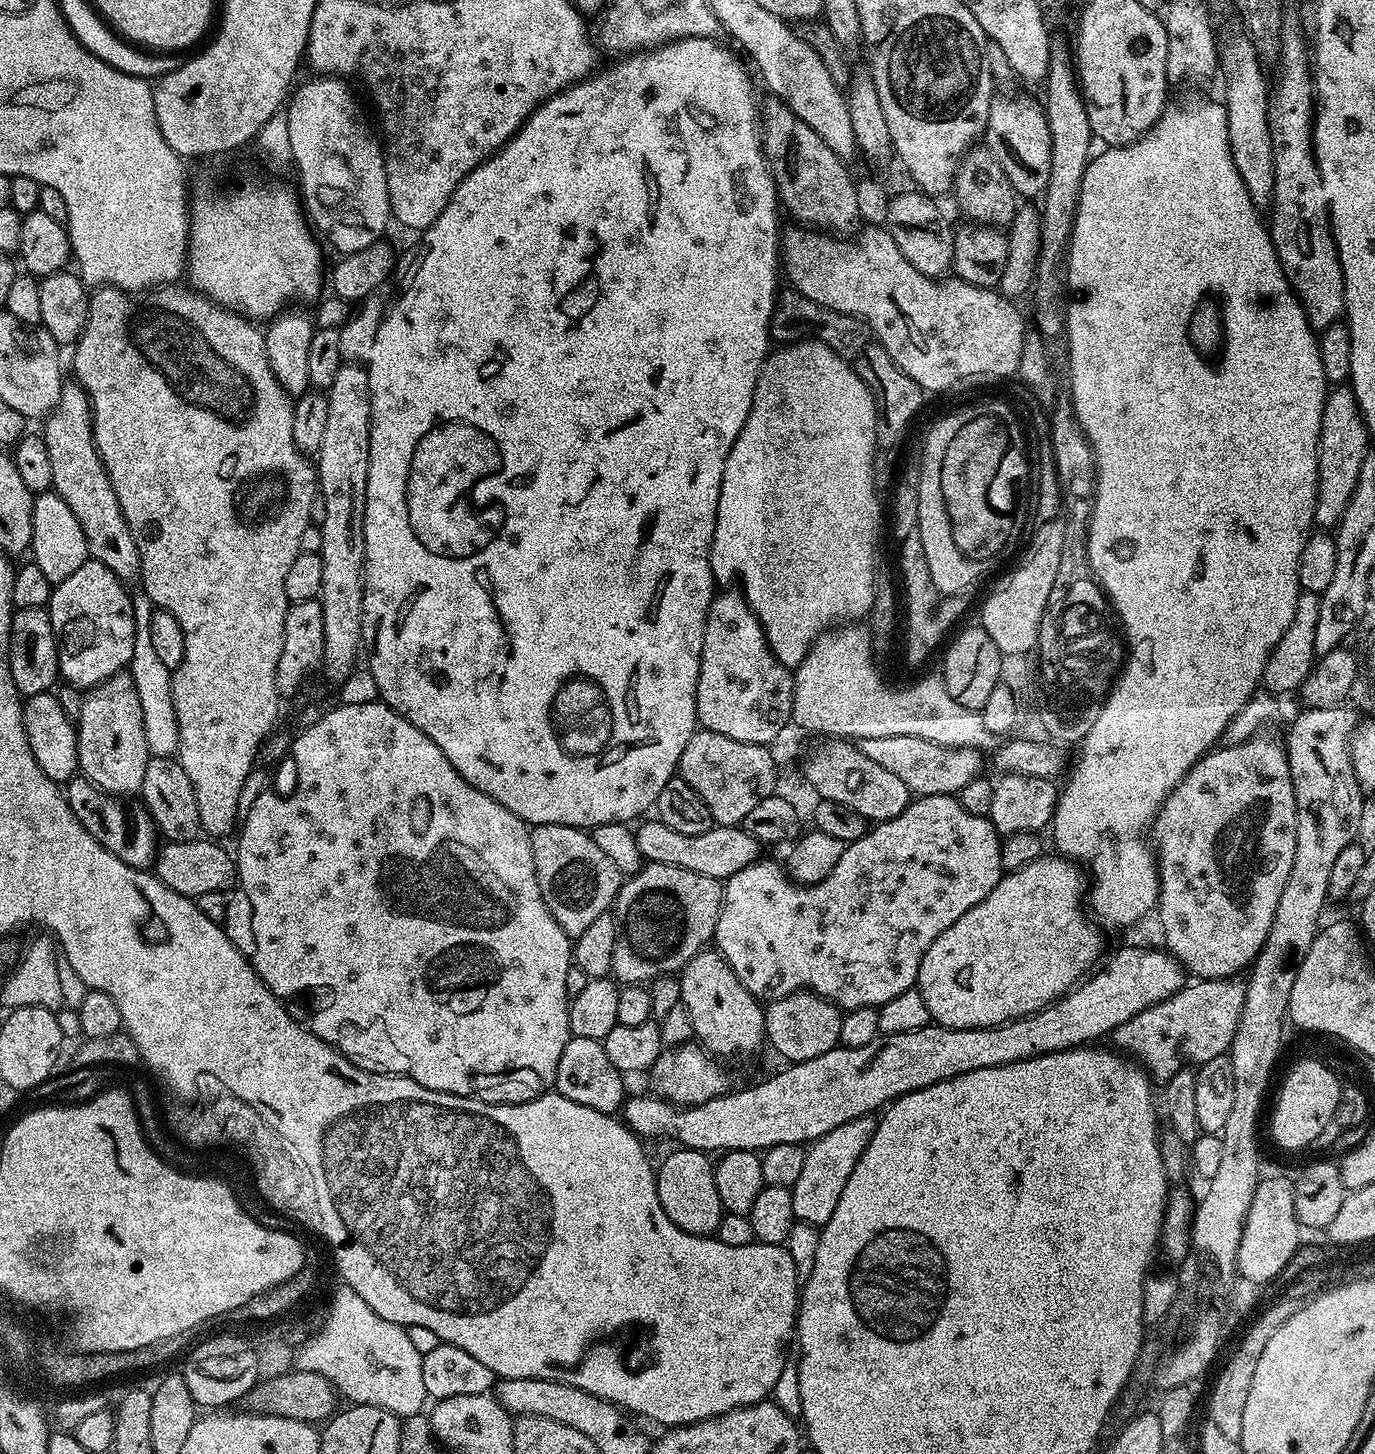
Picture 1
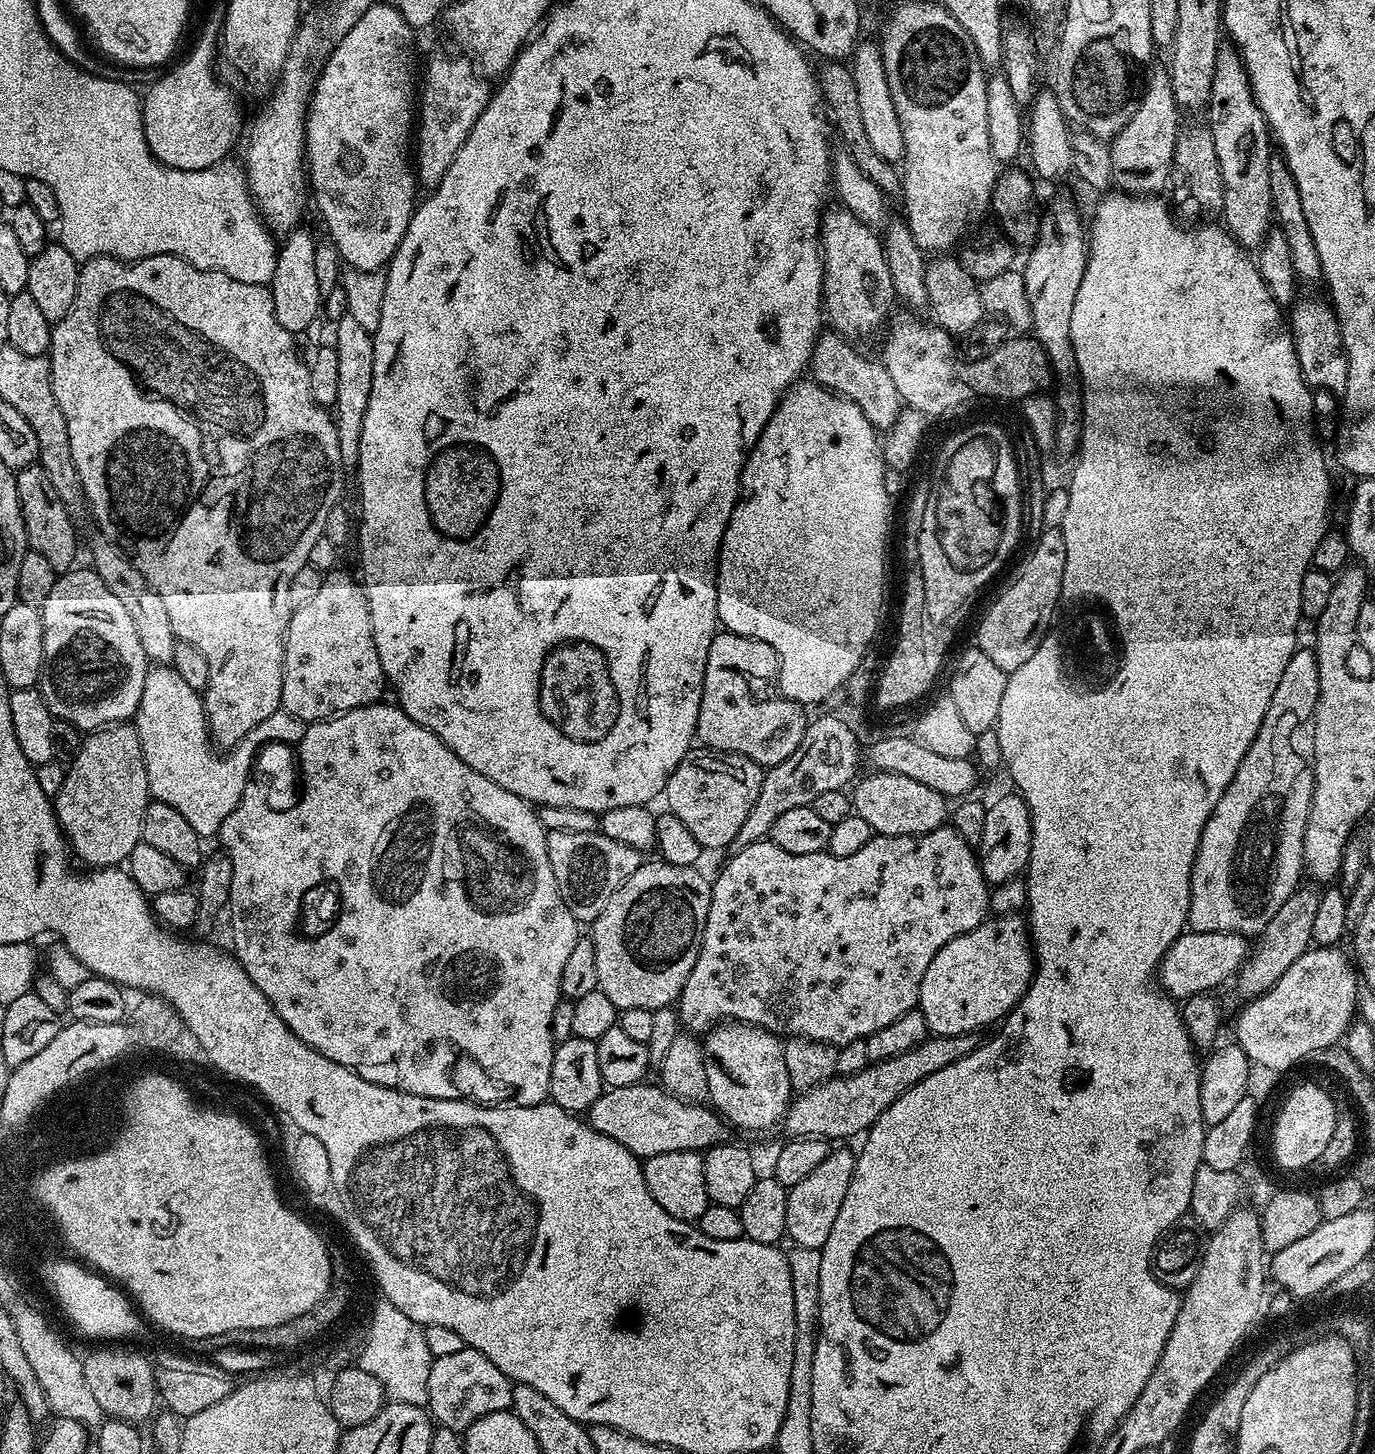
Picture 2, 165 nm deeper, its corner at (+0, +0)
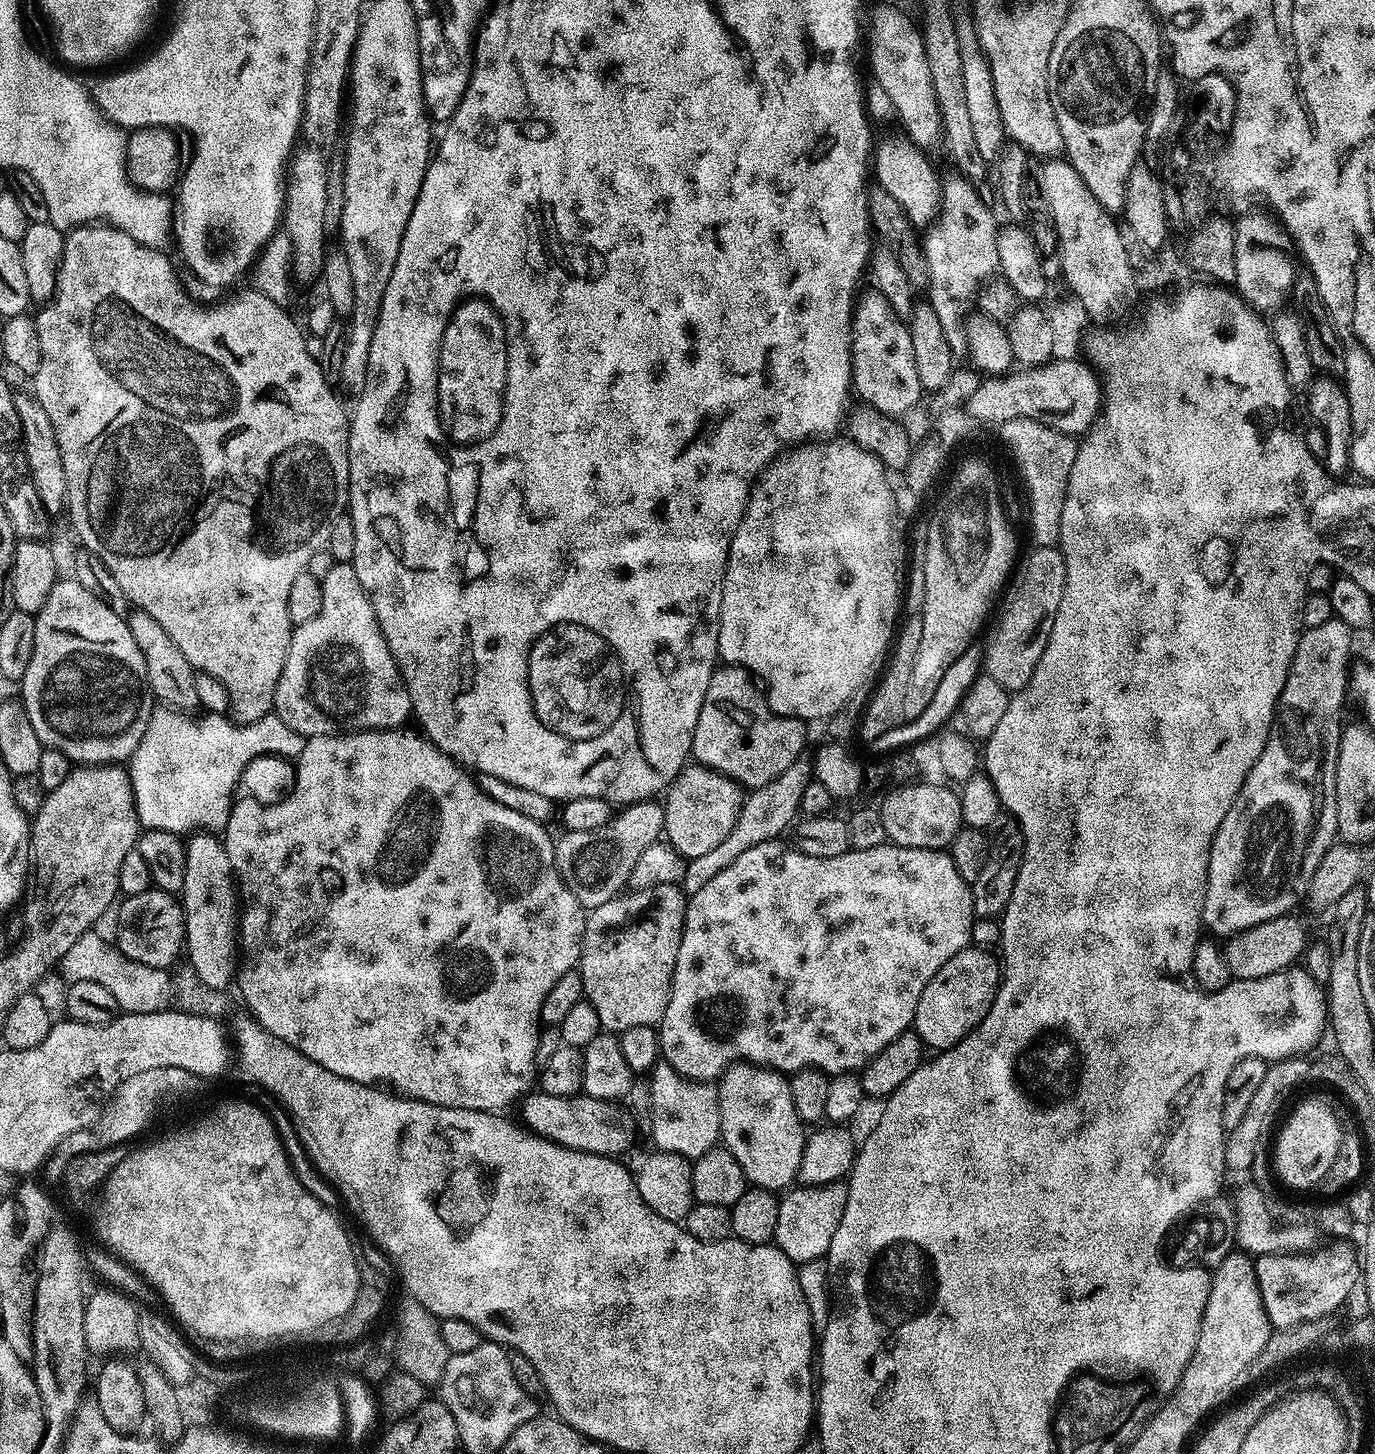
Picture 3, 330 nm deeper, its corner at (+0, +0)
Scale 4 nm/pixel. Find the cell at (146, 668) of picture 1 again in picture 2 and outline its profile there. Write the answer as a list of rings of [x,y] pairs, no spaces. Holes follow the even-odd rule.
[[[157,664],[149,667],[146,674],[146,684],[142,686],[142,702],[138,702],[134,727],[142,746],[151,799],[166,806],[174,806],[174,810],[178,810],[178,814],[182,814],[182,818],[186,818],[186,822],[194,826],[198,835],[208,838],[219,833],[222,822],[226,822],[234,806],[238,806],[246,786],[250,783],[251,776],[248,775],[253,775],[260,749],[270,743],[299,745],[306,724],[305,721],[294,718],[294,714],[289,712],[283,710],[275,712],[270,714],[270,718],[266,718],[266,722],[258,722],[258,726],[254,726],[254,730],[250,730],[250,734],[246,734],[246,738],[242,738],[235,748],[220,754],[224,756],[215,756],[212,753],[214,744],[210,739],[201,693],[194,686],[188,685],[176,668],[167,664]]]

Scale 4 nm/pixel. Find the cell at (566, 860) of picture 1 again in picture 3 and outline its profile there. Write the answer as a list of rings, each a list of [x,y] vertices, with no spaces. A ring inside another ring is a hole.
[[[650,799],[621,807],[604,828],[595,828],[589,832],[565,831],[564,837],[555,841],[556,869],[564,885],[571,890],[574,898],[578,898],[581,908],[597,908],[621,895],[634,870],[634,862],[642,858],[642,850],[646,850],[646,846],[661,839],[663,831],[663,803]]]

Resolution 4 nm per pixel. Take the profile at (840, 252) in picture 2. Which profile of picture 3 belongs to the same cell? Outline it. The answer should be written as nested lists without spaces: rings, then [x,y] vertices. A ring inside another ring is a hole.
[[[870,290],[855,301],[852,314],[852,388],[861,396],[863,403],[897,418],[904,415],[915,406],[922,395],[922,387],[918,378],[918,367],[915,366],[914,349],[911,345],[908,325],[899,314],[891,308],[890,302],[877,290]]]

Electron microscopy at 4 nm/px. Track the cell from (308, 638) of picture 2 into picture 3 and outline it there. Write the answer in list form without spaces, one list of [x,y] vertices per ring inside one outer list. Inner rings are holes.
[[[337,562],[320,582],[322,586],[322,610],[310,618],[310,622],[295,625],[290,638],[290,650],[286,654],[286,666],[282,666],[282,678],[278,678],[276,687],[275,715],[298,730],[305,738],[310,736],[331,736],[339,724],[355,726],[360,730],[370,728],[398,728],[407,725],[412,716],[410,694],[404,689],[404,680],[400,677],[394,654],[386,646],[386,638],[378,626],[374,606],[358,582],[351,563]]]

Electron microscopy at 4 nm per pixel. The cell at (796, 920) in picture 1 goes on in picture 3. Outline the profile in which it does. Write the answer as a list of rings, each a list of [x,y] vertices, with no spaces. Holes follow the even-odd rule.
[[[771,840],[770,842],[762,842],[758,846],[750,846],[750,850],[746,850],[746,854],[738,854],[738,858],[734,858],[734,862],[730,862],[730,866],[726,866],[726,870],[722,870],[722,874],[714,874],[714,878],[710,878],[710,882],[706,882],[706,886],[702,886],[702,890],[691,893],[690,899],[687,901],[684,911],[682,946],[678,948],[678,962],[674,966],[670,998],[666,1006],[666,1014],[661,1018],[658,1025],[660,1055],[663,1063],[674,1066],[674,1070],[678,1070],[678,1074],[682,1074],[686,1078],[709,1082],[723,1076],[724,1069],[733,1062],[763,1064],[785,1074],[793,1074],[803,1068],[817,1068],[827,1074],[859,1073],[877,1054],[882,1050],[886,1050],[886,1046],[890,1046],[890,1042],[894,1042],[894,1038],[898,1038],[898,1034],[909,1031],[915,1025],[918,998],[922,998],[922,990],[926,990],[930,978],[934,978],[934,974],[938,974],[938,970],[942,970],[942,966],[946,966],[946,962],[950,962],[950,958],[954,958],[954,954],[958,954],[962,949],[971,945],[972,925],[976,923],[977,919],[974,902],[972,901],[972,885],[964,881],[962,874],[958,874],[958,866],[954,866],[952,855],[938,848],[911,848],[910,846],[898,846],[891,842],[885,842],[874,846],[870,850],[852,848],[846,854],[838,854],[838,858],[814,858],[796,851],[795,847],[788,845],[787,848],[784,842],[780,840]]]

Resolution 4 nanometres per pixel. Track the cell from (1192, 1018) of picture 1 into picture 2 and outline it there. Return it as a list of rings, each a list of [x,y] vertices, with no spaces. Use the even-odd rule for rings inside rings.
[[[1301,886],[1296,889],[1286,902],[1282,902],[1282,907],[1270,922],[1258,934],[1254,947],[1249,951],[1247,960],[1244,961],[1238,973],[1240,980],[1240,992],[1244,998],[1260,996],[1268,992],[1298,962],[1298,958],[1303,952],[1307,952],[1312,944],[1312,931],[1314,930],[1314,914],[1318,911],[1318,902],[1320,901],[1320,892],[1317,889]],[[1260,940],[1260,941],[1259,941]]]

